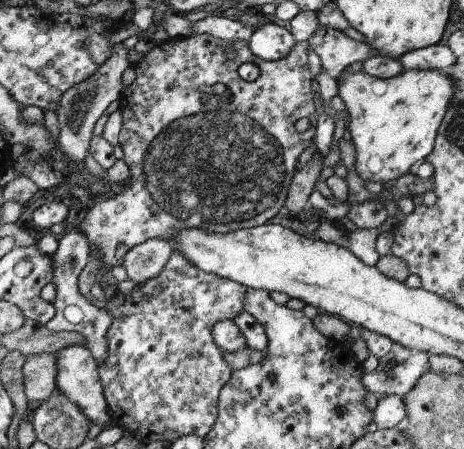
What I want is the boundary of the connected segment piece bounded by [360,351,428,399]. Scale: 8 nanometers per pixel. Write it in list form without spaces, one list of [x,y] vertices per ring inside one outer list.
[[[422,351],[411,352],[409,358],[393,367],[375,369],[360,377],[361,387],[379,399],[386,395],[401,398],[415,385],[417,378],[428,370],[428,355]]]

